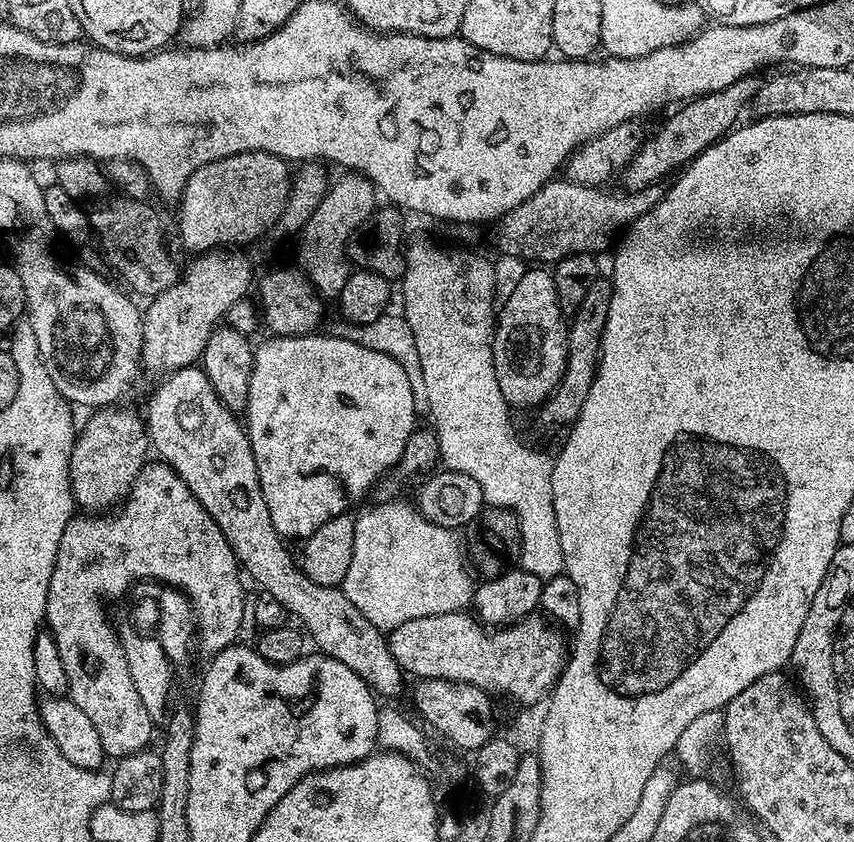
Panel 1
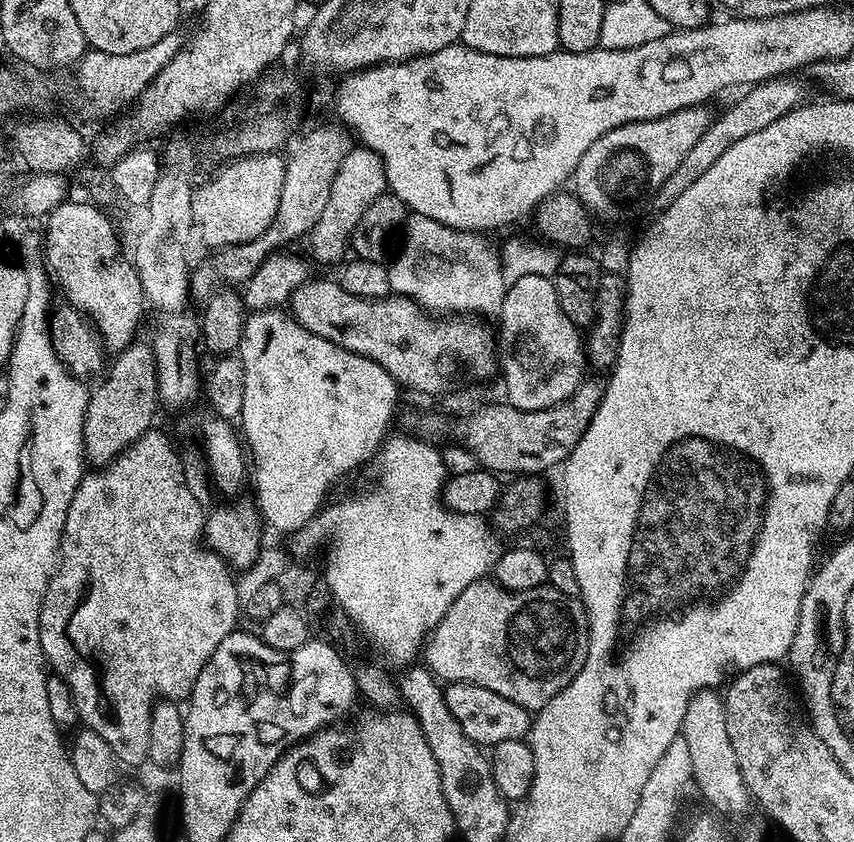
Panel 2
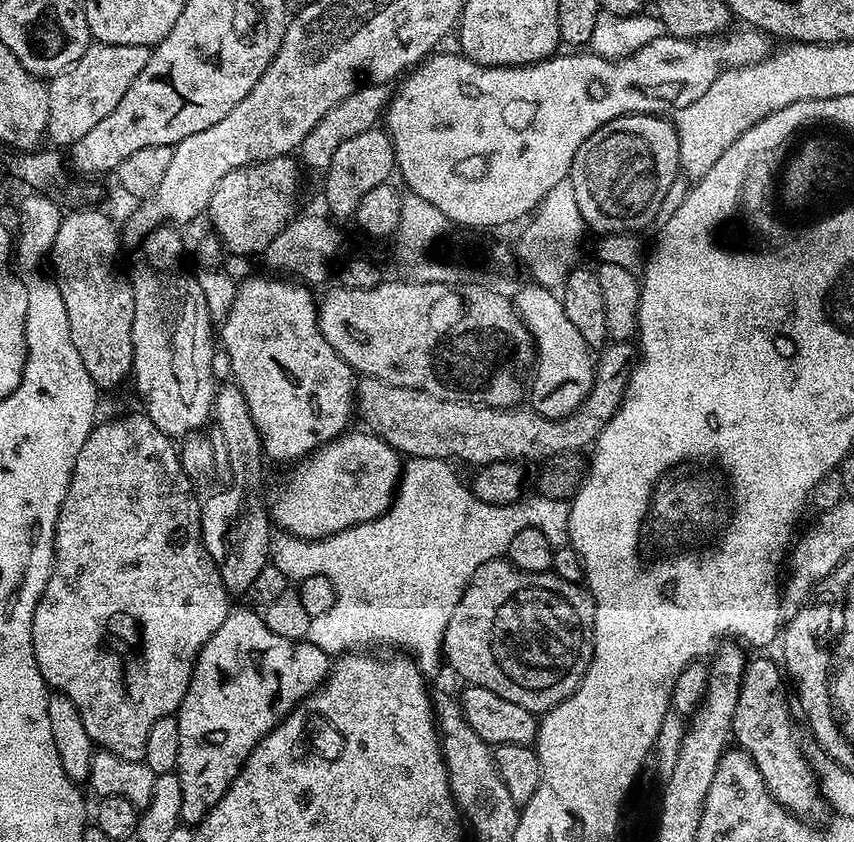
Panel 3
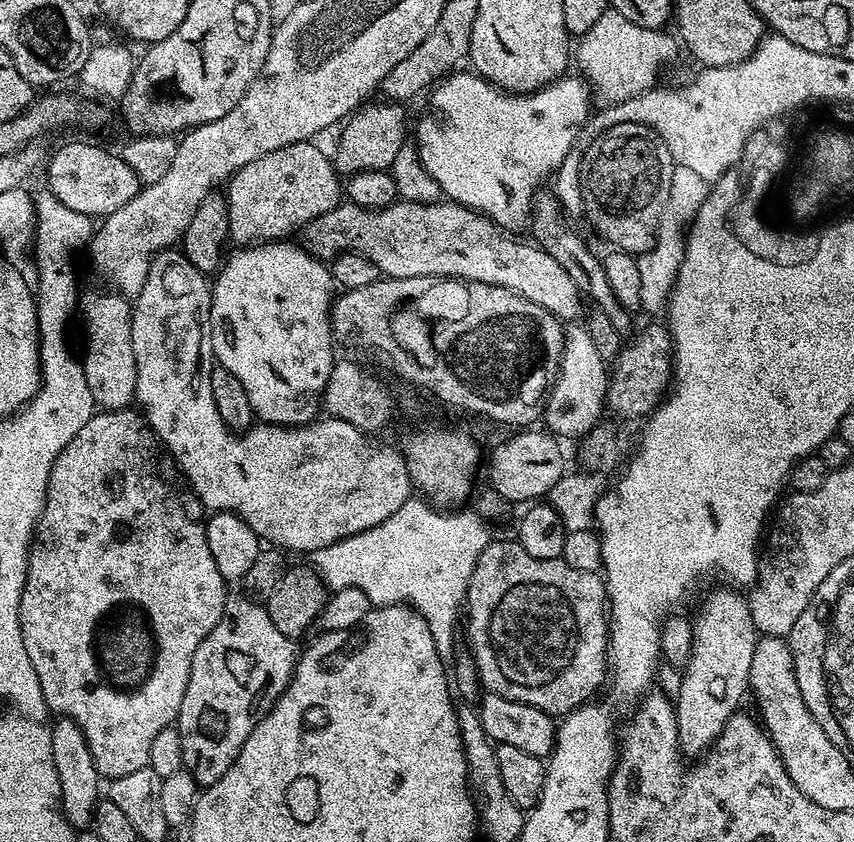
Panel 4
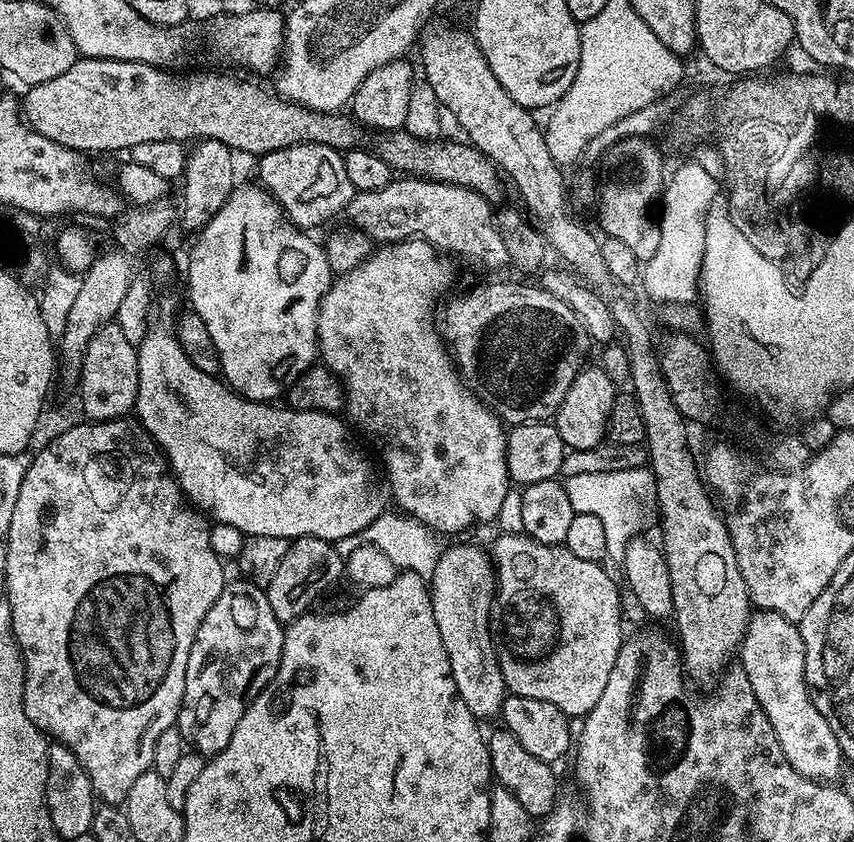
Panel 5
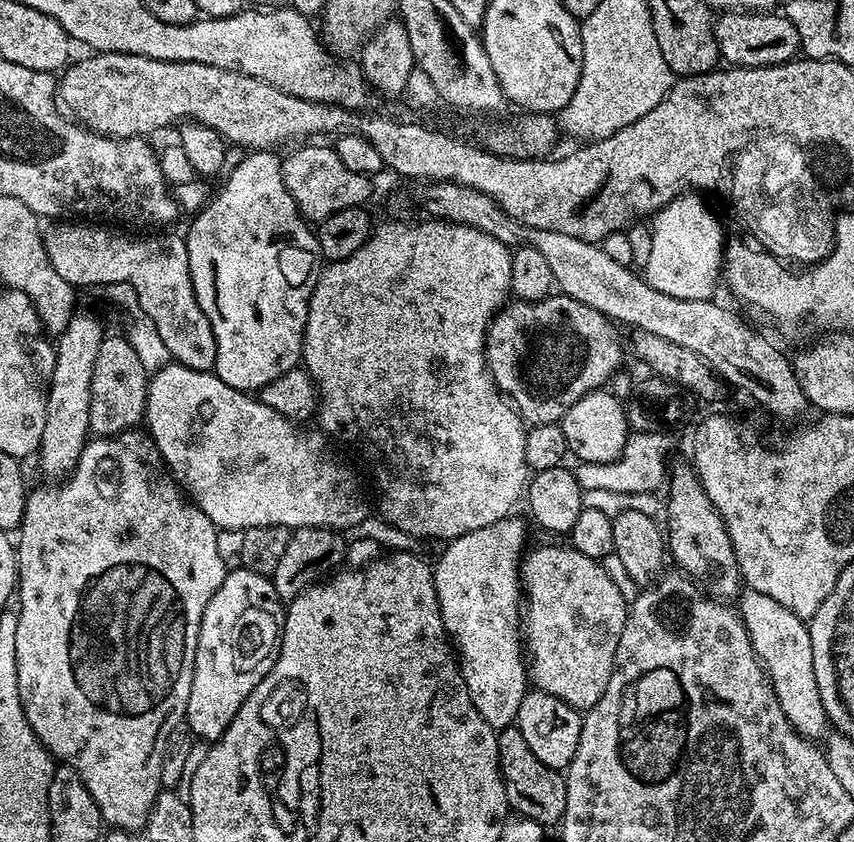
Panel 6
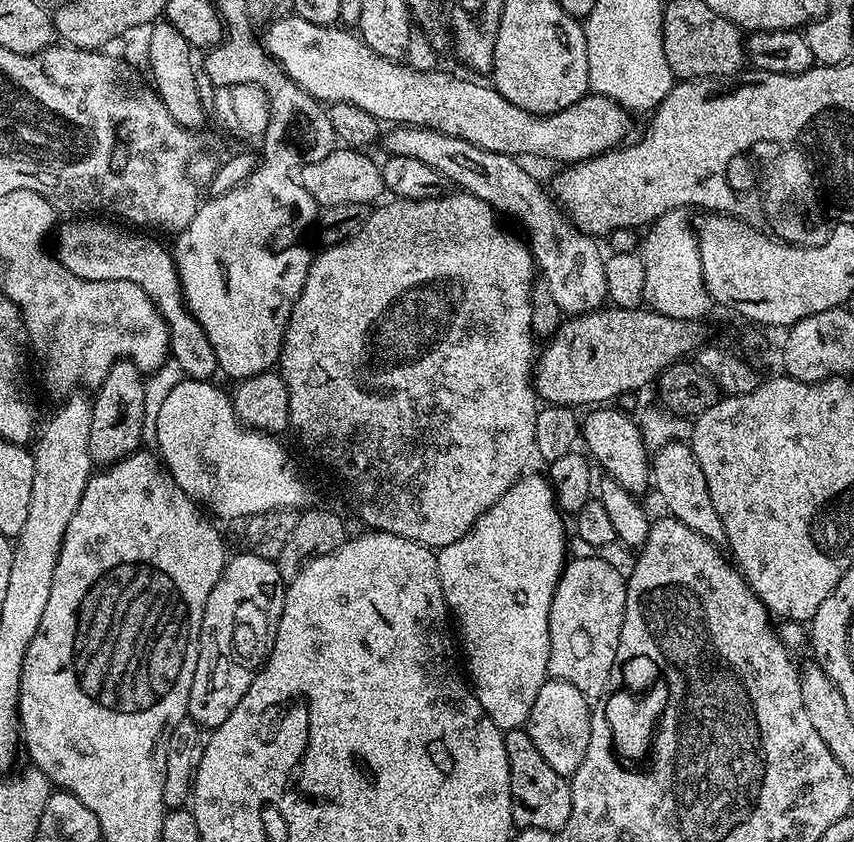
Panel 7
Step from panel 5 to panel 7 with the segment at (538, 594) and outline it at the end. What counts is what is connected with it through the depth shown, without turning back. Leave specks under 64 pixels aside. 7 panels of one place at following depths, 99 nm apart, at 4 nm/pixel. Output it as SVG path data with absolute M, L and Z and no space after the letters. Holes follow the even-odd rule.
M595 554L590 558L569 559L560 575L554 598L550 602L550 658L548 674L553 680L570 682L583 696L603 697L612 683L612 670L616 667L618 638L622 634L622 618L626 610L627 579L618 574L610 563Z

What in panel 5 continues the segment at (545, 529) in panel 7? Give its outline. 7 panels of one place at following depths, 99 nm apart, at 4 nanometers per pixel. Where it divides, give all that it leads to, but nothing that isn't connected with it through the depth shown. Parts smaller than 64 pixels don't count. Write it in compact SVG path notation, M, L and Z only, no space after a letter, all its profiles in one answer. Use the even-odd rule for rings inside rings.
M476 544L445 547L441 551L430 591L434 622L438 622L438 634L442 634L442 646L446 646L462 702L470 706L470 714L474 714L477 721L485 722L495 716L497 719L504 711L509 690L504 684L498 648L492 645L492 628L488 625L492 616L492 599L498 596L498 572L493 557L488 557Z

